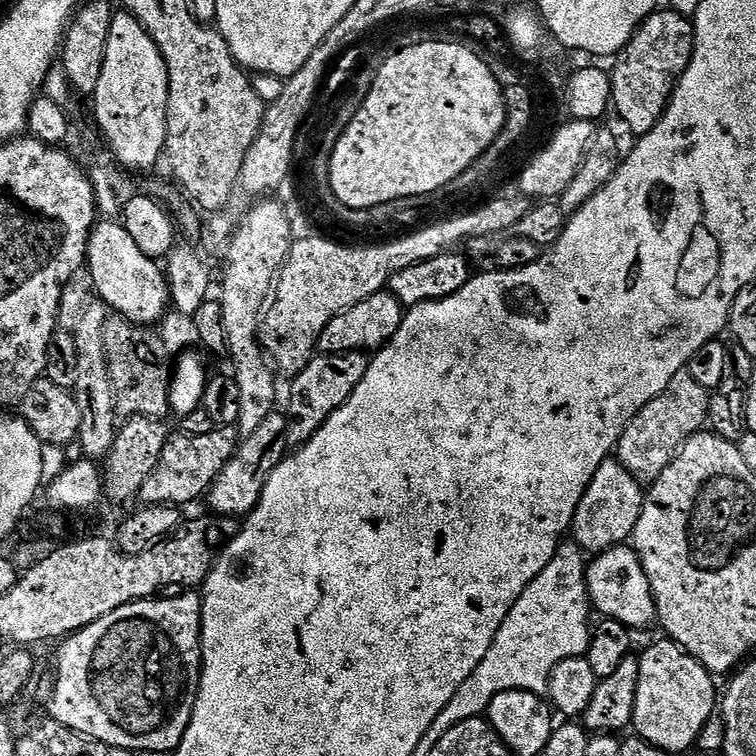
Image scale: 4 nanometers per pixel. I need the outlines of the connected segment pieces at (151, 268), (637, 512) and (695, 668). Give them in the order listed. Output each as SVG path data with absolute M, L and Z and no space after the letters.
M100 220L93 225L88 239L86 270L97 297L117 315L145 326L155 325L165 315L170 304L167 275L157 261L135 245L134 238L121 223Z
M604 460L590 486L586 486L586 494L582 494L582 502L578 502L578 510L572 519L570 532L575 543L588 554L599 554L627 545L632 531L638 526L645 495L645 489L620 465L619 460Z
M660 638L657 644L652 644L644 653L639 653L640 673L638 674L638 694L634 706L635 735L646 742L666 750L670 754L684 752L695 745L698 734L702 734L702 726L717 711L718 688L712 685L713 673L707 672L686 649L678 647L672 640Z

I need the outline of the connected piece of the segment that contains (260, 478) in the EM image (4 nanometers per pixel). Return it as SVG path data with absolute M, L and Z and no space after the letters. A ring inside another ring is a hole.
M277 410L261 422L258 430L254 430L254 434L243 437L237 443L236 453L232 455L230 462L226 462L226 466L206 493L209 506L220 516L247 517L262 498L262 490L270 474L283 462L289 452L288 418L283 411Z

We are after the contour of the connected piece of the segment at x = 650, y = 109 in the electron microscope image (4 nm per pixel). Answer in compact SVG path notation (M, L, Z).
M657 10L651 12L645 20L640 23L640 29L630 38L630 42L621 52L614 57L616 65L610 68L612 78L612 108L620 115L620 120L633 132L633 137L645 136L664 117L664 111L668 109L668 101L672 99L672 91L676 83L680 81L681 74L692 57L694 42L696 41L696 30L691 19L688 20L680 12L663 12Z

